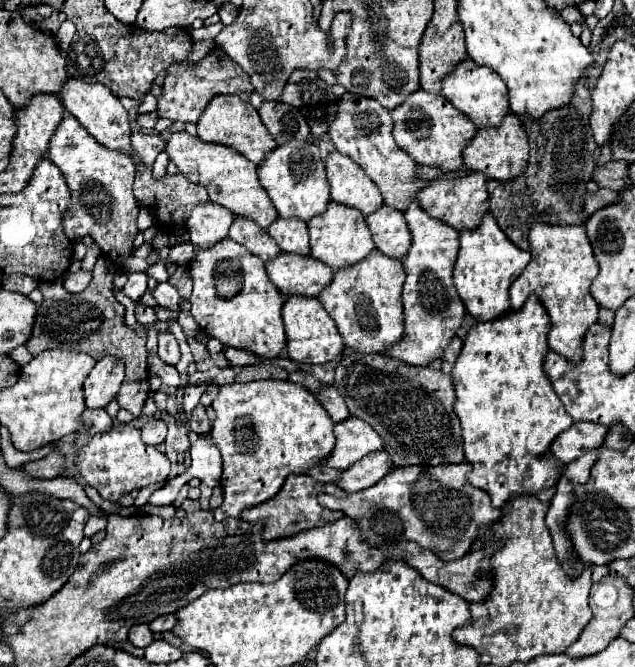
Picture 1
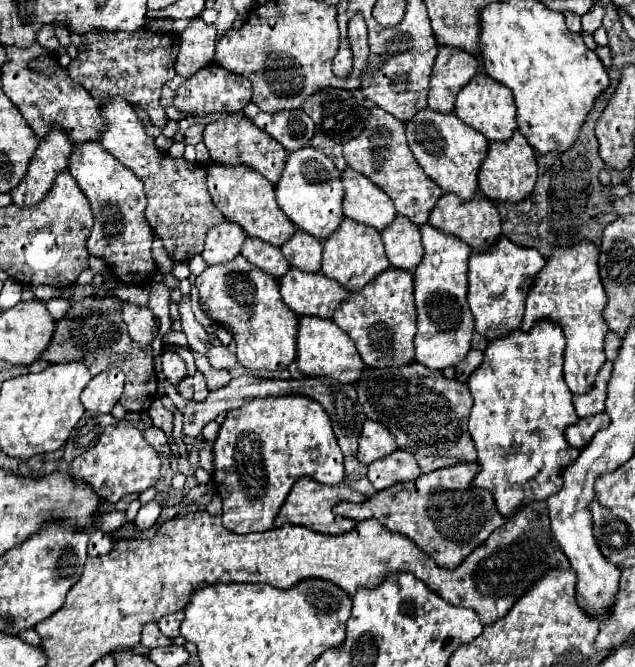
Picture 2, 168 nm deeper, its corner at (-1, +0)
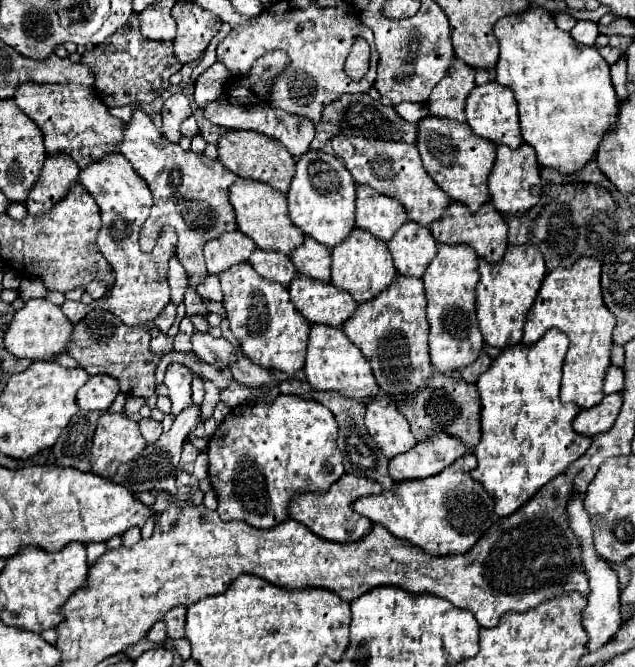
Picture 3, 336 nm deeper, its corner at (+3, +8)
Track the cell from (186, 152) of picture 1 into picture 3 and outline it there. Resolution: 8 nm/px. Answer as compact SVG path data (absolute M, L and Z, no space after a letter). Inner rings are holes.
M237 178L235 184L229 188L229 200L235 208L239 230L255 240L261 250L273 250L289 256L291 250L303 244L303 232L299 232L299 228L295 228L295 224L291 224L291 218L287 216L287 198L271 186L255 180Z

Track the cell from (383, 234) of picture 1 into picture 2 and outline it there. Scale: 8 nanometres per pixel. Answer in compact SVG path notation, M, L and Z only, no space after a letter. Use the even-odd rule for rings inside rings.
M395 216L391 228L385 228L381 232L381 240L385 244L387 258L395 268L413 272L423 258L419 226L411 224L411 220L407 220L405 216Z

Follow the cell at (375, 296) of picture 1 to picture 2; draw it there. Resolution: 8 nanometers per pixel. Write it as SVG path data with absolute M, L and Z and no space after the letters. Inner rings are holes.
M389 268L371 280L367 288L349 292L347 300L335 310L333 322L349 334L367 366L389 368L413 362L413 336L417 332L415 318L413 274L403 272L401 268Z

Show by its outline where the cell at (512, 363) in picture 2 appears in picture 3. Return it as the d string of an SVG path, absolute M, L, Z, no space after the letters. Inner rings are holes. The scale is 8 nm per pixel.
M549 330L537 344L515 348L505 348L499 358L493 360L491 368L481 374L477 388L481 394L481 442L475 446L473 454L477 456L479 466L471 472L471 476L485 486L489 496L495 500L495 514L509 516L517 512L533 494L543 488L549 480L563 474L565 468L581 458L591 446L589 436L581 436L573 430L571 422L579 414L575 404L563 404L559 400L559 384L561 384L561 366L569 348L569 340L559 330Z

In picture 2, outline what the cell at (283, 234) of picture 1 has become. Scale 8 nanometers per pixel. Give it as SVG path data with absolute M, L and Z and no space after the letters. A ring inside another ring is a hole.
M299 228L281 246L281 252L289 260L289 264L307 272L321 270L321 250L321 242L315 240L315 236L307 236L307 232L299 232Z

